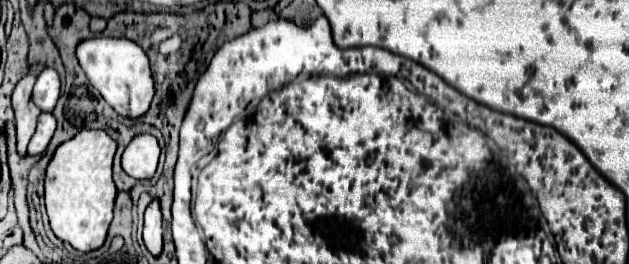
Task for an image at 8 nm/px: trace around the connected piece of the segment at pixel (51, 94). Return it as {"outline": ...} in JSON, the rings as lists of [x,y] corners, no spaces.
{"outline":[[[44,68],[34,84],[32,102],[44,112],[52,112],[56,102],[58,102],[58,96],[60,96],[58,72],[54,68]]]}

